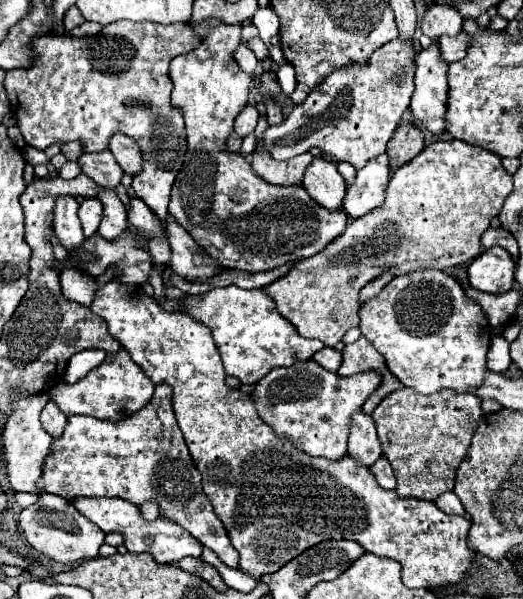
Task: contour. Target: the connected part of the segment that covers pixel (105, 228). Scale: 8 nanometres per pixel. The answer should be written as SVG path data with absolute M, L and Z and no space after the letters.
M100 187L98 193L96 193L96 199L100 199L100 201L102 201L102 207L104 207L104 217L102 217L102 221L100 221L98 233L100 233L104 239L112 241L112 239L116 239L118 235L122 235L122 233L126 231L126 227L128 227L126 207L124 207L124 203L118 199L116 191L112 191L112 189Z

